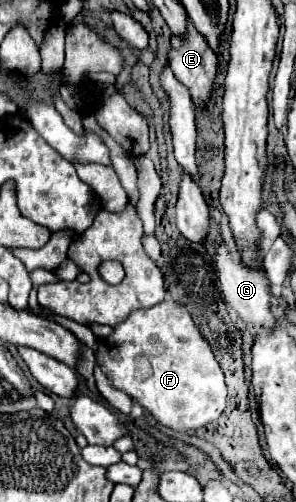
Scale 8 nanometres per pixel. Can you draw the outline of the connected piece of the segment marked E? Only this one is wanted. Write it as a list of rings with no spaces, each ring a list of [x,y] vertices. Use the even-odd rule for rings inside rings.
[[[191,21],[187,23],[185,33],[169,49],[169,67],[175,77],[189,87],[193,103],[201,107],[211,95],[217,73],[217,55]]]

